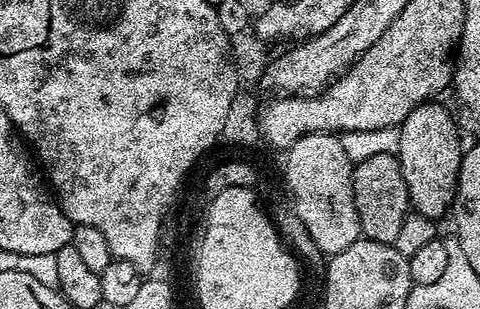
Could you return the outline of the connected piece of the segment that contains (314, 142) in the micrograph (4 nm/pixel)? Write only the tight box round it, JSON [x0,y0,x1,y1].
[284,132,362,257]

